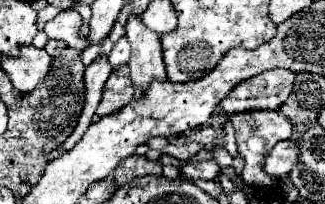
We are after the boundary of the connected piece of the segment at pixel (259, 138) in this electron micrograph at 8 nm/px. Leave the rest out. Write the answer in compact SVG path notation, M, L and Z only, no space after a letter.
M251 110L251 112L243 112L243 114L235 114L231 116L231 124L235 128L235 136L237 136L237 148L239 154L245 158L245 168L243 168L243 180L249 186L267 186L267 182L277 182L275 178L269 178L263 170L263 162L265 156L271 152L271 148L279 142L279 140L287 140L291 136L291 122L273 110Z

